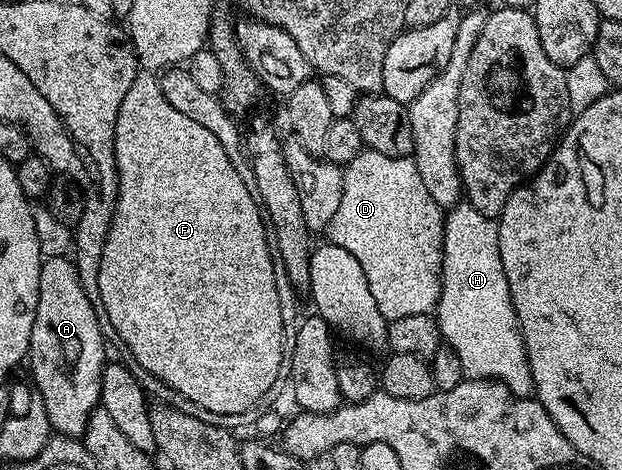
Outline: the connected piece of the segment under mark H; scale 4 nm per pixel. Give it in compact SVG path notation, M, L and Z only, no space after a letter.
M459 202L444 216L444 254L442 255L442 289L436 309L438 328L445 344L460 358L463 377L471 380L497 380L506 385L511 394L526 398L534 391L532 374L518 325L518 315L508 290L508 278L504 274L504 262L500 262L500 238L497 223L491 217L480 214L476 206Z

